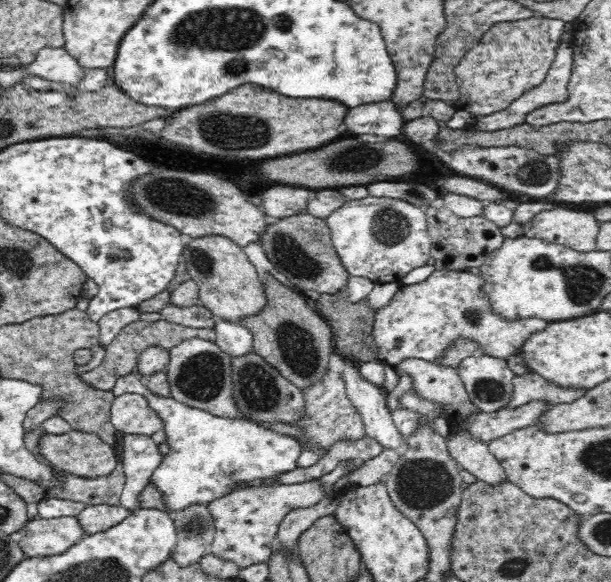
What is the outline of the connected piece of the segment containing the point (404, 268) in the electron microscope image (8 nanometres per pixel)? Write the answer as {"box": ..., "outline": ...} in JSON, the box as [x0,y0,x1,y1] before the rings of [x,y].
{"box":[324,195,432,284],"outline":[[[371,195],[365,199],[348,199],[324,220],[330,227],[337,256],[350,277],[369,279],[373,284],[400,283],[409,272],[432,262],[432,239],[427,229],[425,211],[408,201]]]}

